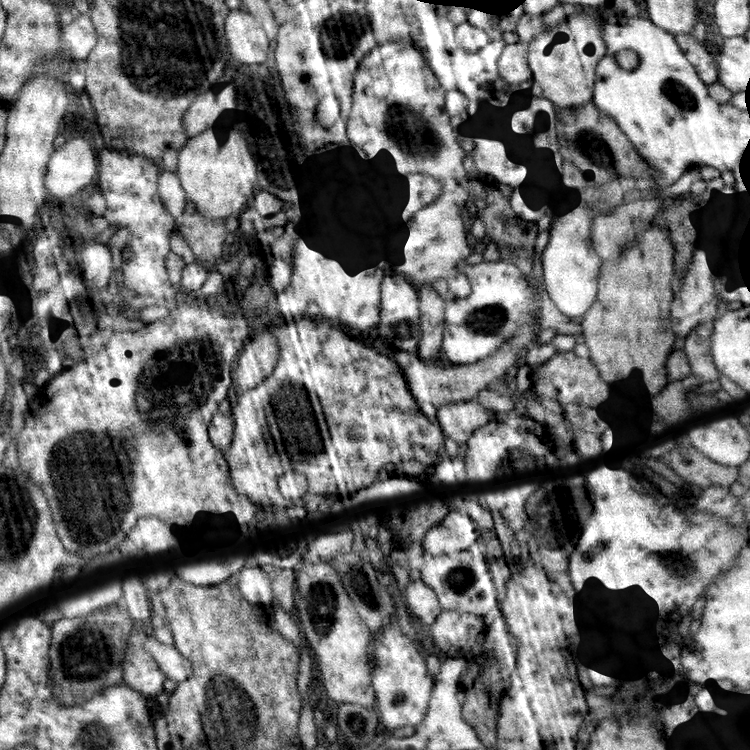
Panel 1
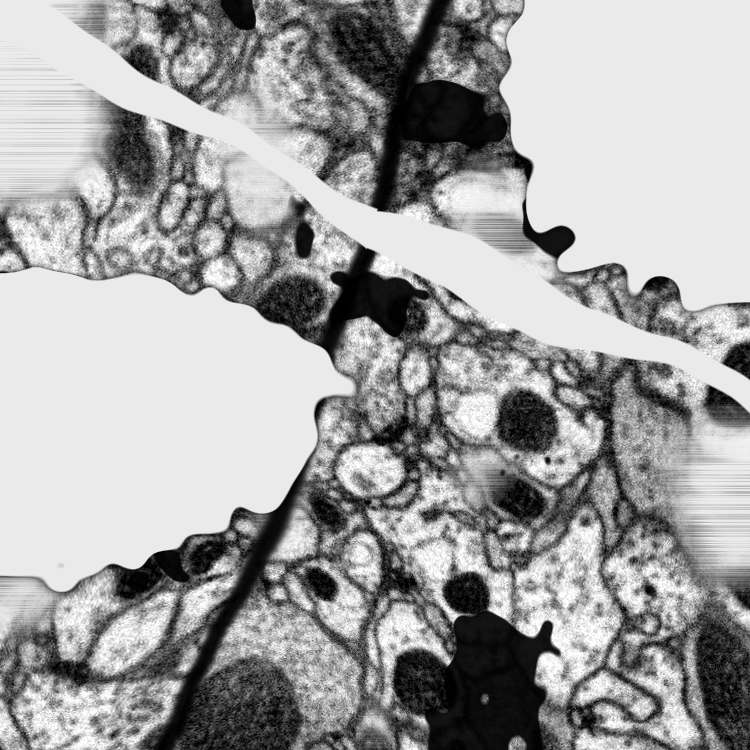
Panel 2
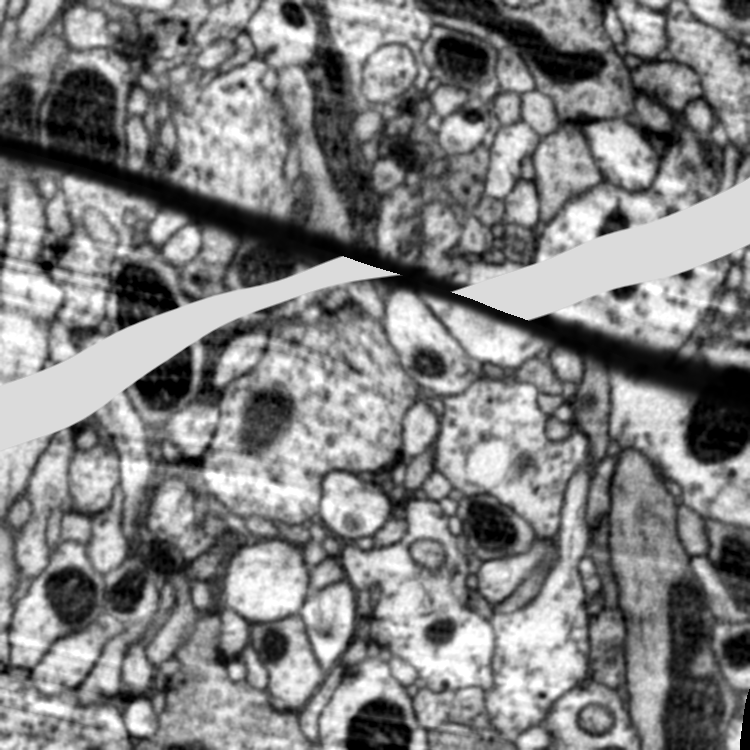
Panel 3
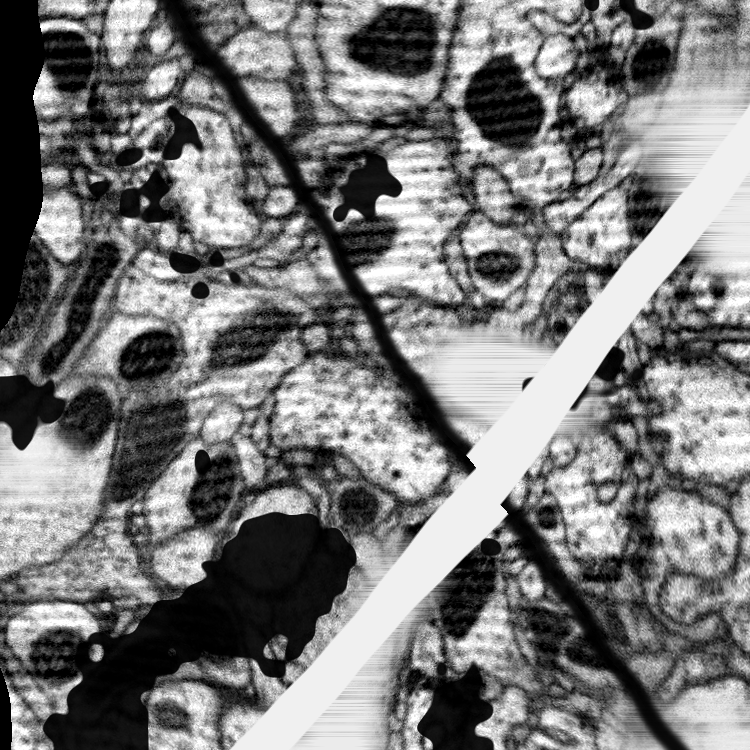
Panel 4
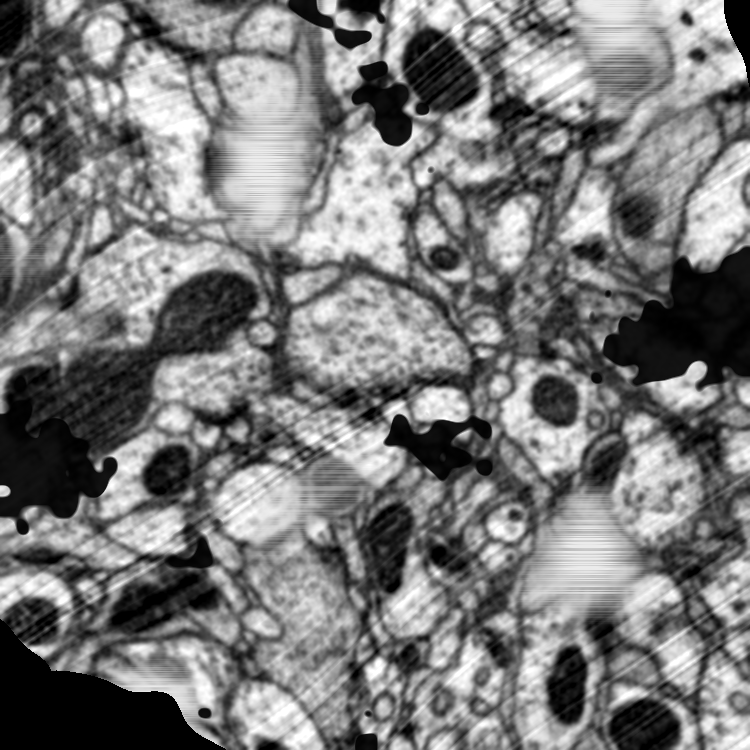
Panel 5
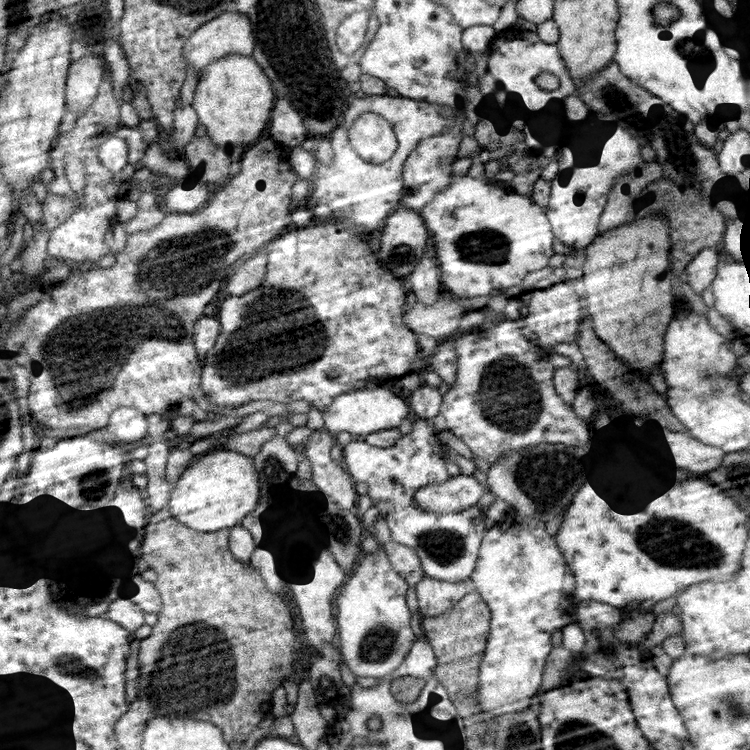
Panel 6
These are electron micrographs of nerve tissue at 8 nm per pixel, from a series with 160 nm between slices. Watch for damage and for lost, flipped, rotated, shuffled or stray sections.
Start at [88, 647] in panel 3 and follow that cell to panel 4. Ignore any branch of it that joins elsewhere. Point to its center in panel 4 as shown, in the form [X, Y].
[186, 562]

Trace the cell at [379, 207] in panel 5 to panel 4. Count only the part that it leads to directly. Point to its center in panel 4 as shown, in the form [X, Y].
[370, 236]

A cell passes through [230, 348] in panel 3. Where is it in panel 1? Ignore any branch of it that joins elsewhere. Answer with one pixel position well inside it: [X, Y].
[259, 359]

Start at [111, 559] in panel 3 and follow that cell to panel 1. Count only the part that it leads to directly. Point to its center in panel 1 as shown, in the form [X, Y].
[151, 537]

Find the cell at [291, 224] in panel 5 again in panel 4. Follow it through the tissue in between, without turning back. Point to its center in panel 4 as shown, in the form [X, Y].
[299, 277]

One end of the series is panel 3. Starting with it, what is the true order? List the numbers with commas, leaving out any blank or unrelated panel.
3, 2, 6, 1, 5, 4

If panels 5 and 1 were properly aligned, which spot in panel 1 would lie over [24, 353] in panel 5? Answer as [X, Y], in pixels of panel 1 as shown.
[7, 447]

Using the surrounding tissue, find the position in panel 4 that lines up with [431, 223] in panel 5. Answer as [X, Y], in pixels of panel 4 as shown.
[479, 234]

